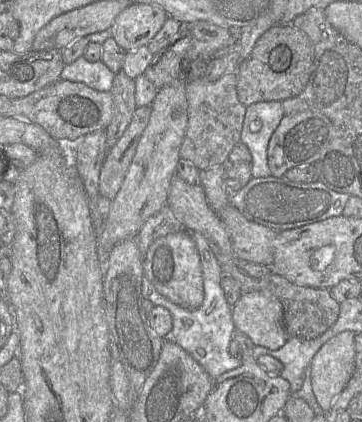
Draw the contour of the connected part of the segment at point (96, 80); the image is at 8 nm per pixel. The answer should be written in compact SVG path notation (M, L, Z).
M84 56L65 65L60 73L60 80L84 83L88 87L110 92L115 74L101 61L89 62Z

